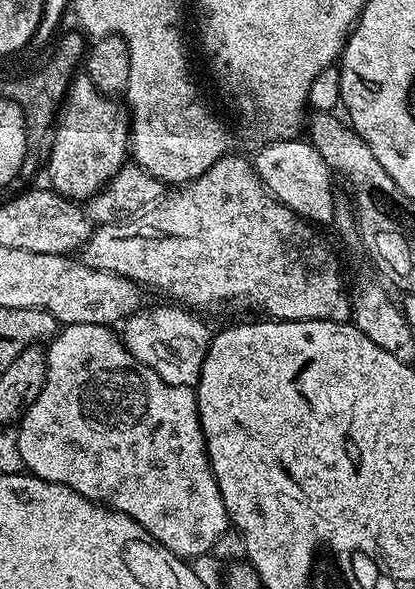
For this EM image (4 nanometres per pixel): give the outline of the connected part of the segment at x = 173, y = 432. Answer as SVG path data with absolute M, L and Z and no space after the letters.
M68 323L59 330L53 339L49 340L46 352L46 376L44 389L40 389L40 397L27 409L16 427L18 452L22 458L23 468L29 474L40 477L44 481L52 481L80 493L93 503L100 503L112 511L119 511L132 521L136 521L152 538L178 558L193 561L205 556L218 543L218 538L228 531L228 520L224 501L220 497L220 489L216 485L216 477L210 468L210 458L206 455L206 442L198 416L198 396L191 388L173 387L162 380L148 365L138 363L132 353L123 345L121 338L114 335L109 326L101 327L91 323Z

